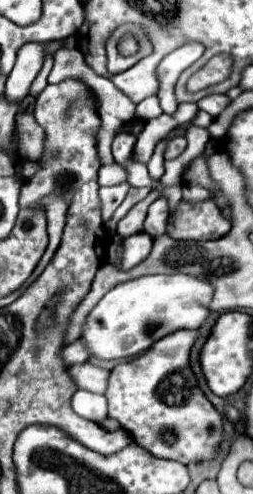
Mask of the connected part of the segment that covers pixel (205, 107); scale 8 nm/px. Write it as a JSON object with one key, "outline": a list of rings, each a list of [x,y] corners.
{"outline":[[[206,95],[202,101],[198,101],[198,109],[210,113],[212,117],[220,115],[220,111],[230,103],[230,99],[226,95]]]}

